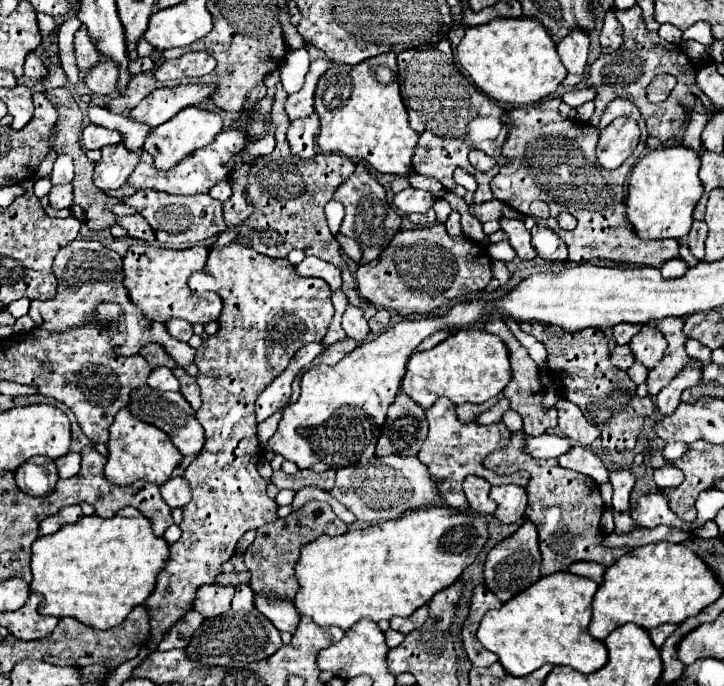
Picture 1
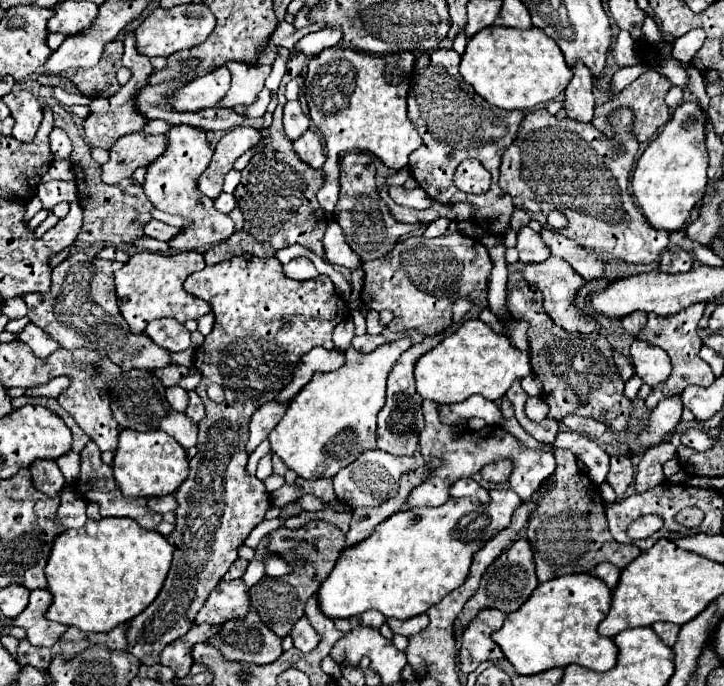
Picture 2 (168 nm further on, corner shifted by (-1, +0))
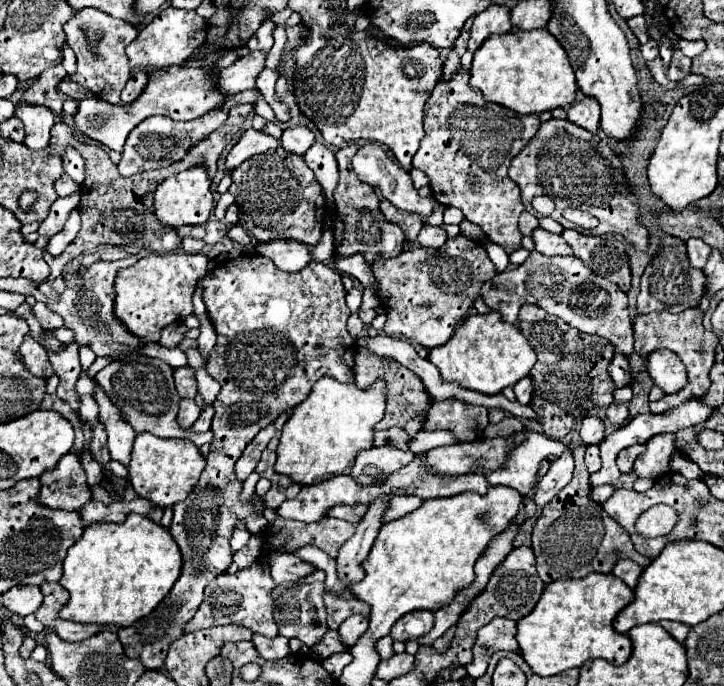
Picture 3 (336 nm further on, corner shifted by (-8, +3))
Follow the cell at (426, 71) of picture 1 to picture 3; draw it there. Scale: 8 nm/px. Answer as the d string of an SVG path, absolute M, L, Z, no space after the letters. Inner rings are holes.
M458 70L452 80L436 84L424 106L426 136L412 166L430 178L432 196L438 204L462 210L464 218L478 224L492 242L512 254L522 246L518 216L524 212L524 204L518 184L508 176L508 166L534 138L540 120L536 114L520 116L504 106L484 102L480 90L472 88L468 80L470 74Z

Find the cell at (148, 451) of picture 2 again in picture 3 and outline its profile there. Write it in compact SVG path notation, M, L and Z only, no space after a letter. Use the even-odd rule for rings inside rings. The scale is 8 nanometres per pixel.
M138 434L128 464L128 480L140 498L146 498L158 508L168 508L182 502L194 490L204 466L204 456L190 440L164 440L152 434Z

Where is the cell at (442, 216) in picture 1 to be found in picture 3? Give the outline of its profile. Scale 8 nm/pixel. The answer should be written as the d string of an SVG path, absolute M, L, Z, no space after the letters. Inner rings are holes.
M424 226L418 234L418 242L422 248L440 248L446 242L446 232L442 226Z

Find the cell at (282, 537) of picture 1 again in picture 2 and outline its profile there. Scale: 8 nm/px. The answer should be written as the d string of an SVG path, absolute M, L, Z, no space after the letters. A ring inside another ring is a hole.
M323 519L309 521L307 525L303 525L299 529L279 527L279 529L271 531L267 535L267 551L271 555L277 555L281 559L285 559L285 557L291 557L291 559L303 557L305 559L305 565L301 565L301 567L289 563L291 571L283 577L263 577L249 591L253 609L261 615L261 619L279 637L289 635L289 629L293 627L293 621L297 621L297 617L301 617L305 613L307 599L317 593L321 581L329 575L329 569L333 569L341 549L345 547L345 539L347 539L347 533L343 533L341 529L337 529L337 525L333 525L329 521L323 521Z

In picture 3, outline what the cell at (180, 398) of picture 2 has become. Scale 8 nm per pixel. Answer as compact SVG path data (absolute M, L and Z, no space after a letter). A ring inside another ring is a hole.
M180 400L180 412L178 412L178 424L182 428L192 428L192 424L198 420L200 408L194 404L194 400Z

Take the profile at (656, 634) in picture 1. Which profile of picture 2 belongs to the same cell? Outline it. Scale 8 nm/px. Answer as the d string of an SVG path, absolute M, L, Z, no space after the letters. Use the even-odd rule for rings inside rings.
M655 623L653 625L653 631L661 637L661 641L665 645L673 645L677 641L677 633L679 633L679 625L673 625L673 623Z

